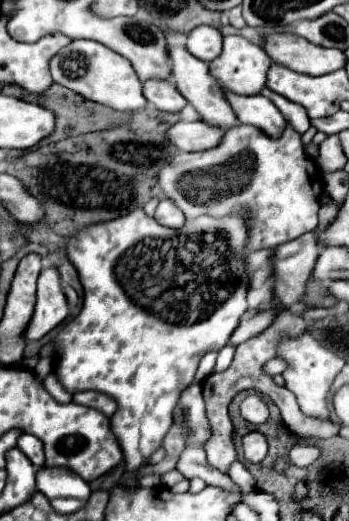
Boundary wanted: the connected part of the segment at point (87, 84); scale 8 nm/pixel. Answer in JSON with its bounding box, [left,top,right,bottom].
[50,40,146,110]

